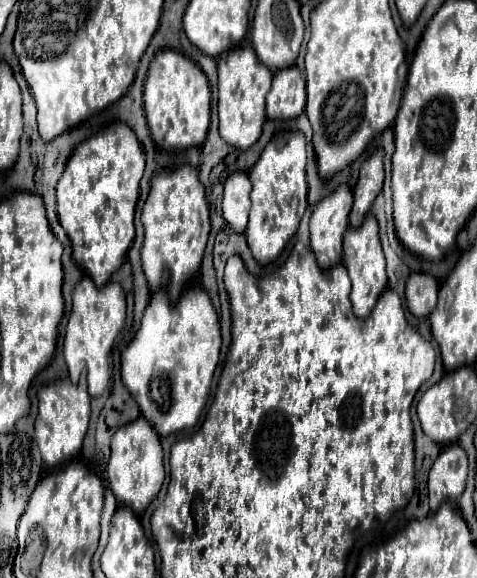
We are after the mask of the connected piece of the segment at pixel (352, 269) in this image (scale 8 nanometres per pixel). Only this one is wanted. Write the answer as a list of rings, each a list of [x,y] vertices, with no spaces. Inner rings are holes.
[[[369,213],[359,229],[347,229],[343,237],[343,263],[349,271],[349,279],[353,283],[351,289],[351,303],[353,303],[353,313],[357,317],[367,317],[371,309],[375,307],[377,297],[385,291],[387,287],[387,273],[385,273],[385,255],[381,249],[379,241],[379,227],[377,219],[373,213]]]

